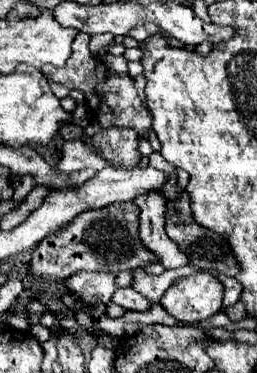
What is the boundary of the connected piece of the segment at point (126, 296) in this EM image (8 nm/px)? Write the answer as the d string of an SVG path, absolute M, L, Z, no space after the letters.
M119 288L119 290L113 294L111 302L123 306L125 310L139 310L139 312L145 312L145 310L151 306L151 302L145 300L145 296L141 296L141 294L135 292L133 288Z

